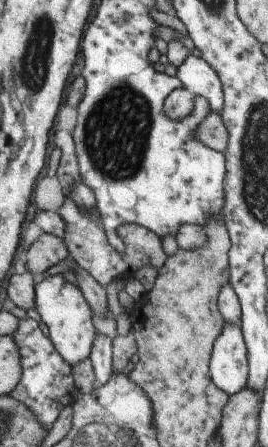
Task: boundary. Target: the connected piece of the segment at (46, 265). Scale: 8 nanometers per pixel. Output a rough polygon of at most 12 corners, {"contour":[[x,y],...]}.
{"contour":[[43,233],[27,250],[27,271],[47,272],[70,254]]}

